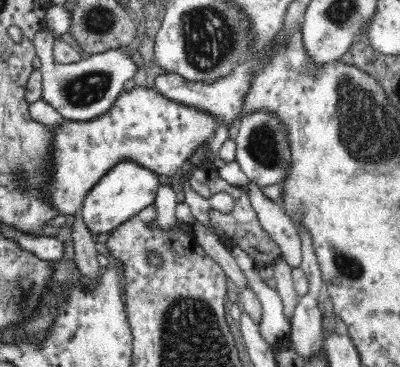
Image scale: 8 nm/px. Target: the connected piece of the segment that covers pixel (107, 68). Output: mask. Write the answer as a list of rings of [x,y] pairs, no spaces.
[[[47,29],[37,33],[34,38],[35,54],[40,58],[42,75],[41,100],[46,101],[64,119],[84,122],[106,114],[124,91],[124,82],[130,80],[137,70],[136,58],[125,48],[96,53],[88,59],[60,64],[54,61],[52,40],[55,37]]]

